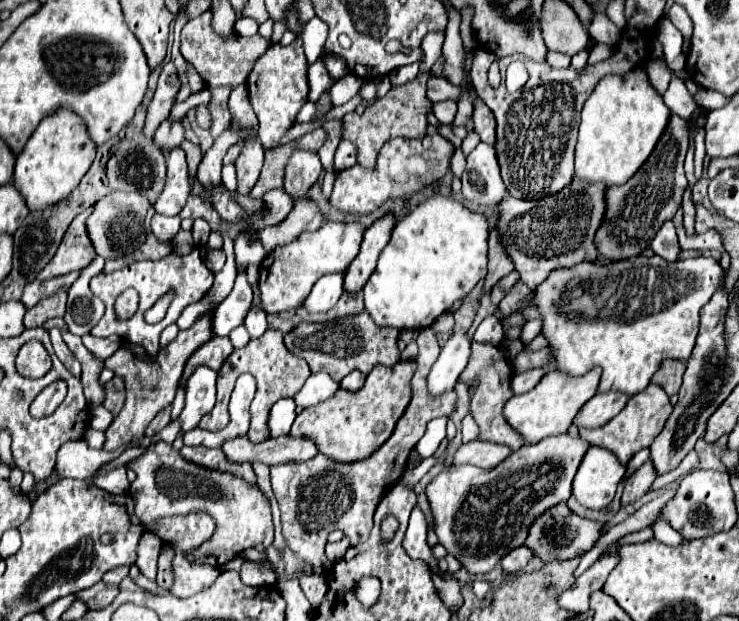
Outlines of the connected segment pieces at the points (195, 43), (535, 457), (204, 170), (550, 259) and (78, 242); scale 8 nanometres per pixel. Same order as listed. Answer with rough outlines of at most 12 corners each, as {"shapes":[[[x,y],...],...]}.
{"shapes":[[[210,10],[182,28],[182,56],[208,88],[236,88],[252,62],[280,42],[272,38],[222,38],[212,30]],[[526,444],[426,486],[438,542],[470,574],[570,498],[588,446]],[[230,130],[214,142],[198,164],[202,188],[220,184],[222,158],[242,138]],[[606,186],[500,202],[496,234],[534,290],[596,260]],[[72,220],[58,252],[38,274],[50,280],[82,270],[96,258],[86,220]]]}

